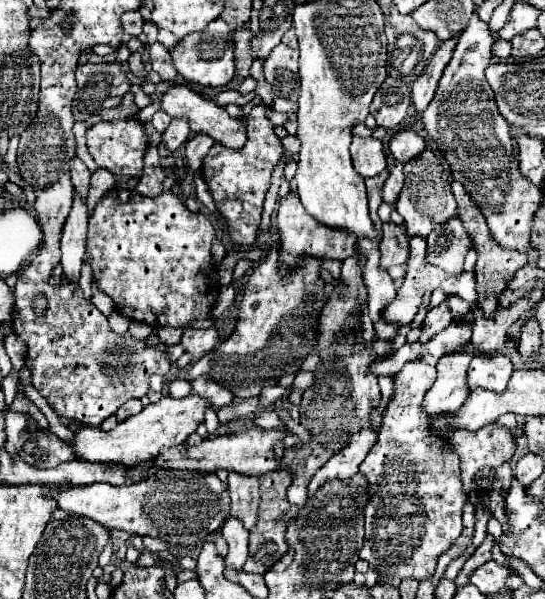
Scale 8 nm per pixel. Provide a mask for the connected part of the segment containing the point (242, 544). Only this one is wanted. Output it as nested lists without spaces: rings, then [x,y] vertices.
[[[229,517],[221,529],[221,535],[225,537],[225,541],[229,543],[229,553],[225,557],[225,563],[241,569],[243,563],[247,561],[247,539],[249,539],[249,531],[243,527],[243,523],[235,517]]]

